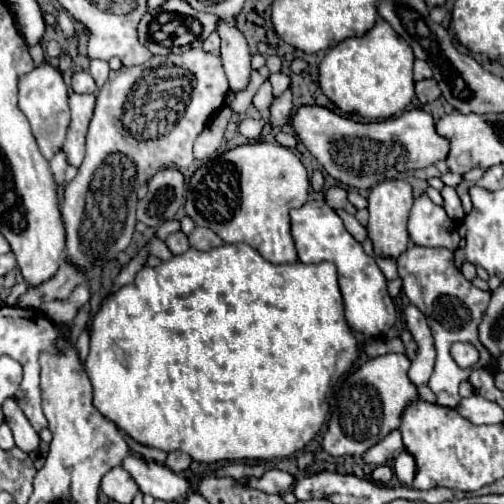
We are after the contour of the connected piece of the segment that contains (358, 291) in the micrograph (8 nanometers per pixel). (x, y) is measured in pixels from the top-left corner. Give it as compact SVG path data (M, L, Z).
M309 200L301 208L291 210L291 232L301 262L333 262L337 266L349 326L367 336L385 336L397 318L393 300L387 294L387 280L375 264L375 258L365 254L363 246L345 230L343 220L335 214L335 210L327 206L325 200Z

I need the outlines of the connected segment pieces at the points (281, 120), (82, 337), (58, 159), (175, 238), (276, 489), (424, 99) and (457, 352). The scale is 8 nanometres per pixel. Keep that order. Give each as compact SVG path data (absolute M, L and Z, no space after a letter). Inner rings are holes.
M287 90L279 100L275 100L273 102L273 106L271 106L271 118L269 118L269 122L271 122L271 126L277 126L277 128L281 128L281 126L285 126L289 120L291 120L291 116L293 116L293 104L291 104L291 90Z
M87 326L87 328L79 334L79 338L77 338L77 352L79 352L81 362L85 362L85 358L87 358L87 354L89 354L89 336L91 336L91 328Z
M59 150L49 164L51 164L51 172L53 172L53 176L55 176L57 186L61 186L63 180L65 180L65 168L67 168L67 156L63 154L63 150Z
M175 232L175 234L171 234L171 236L165 240L165 244L169 246L169 250L171 250L173 256L183 254L183 252L189 250L189 242L187 242L187 236L185 236L183 232Z
M275 468L275 470L267 470L263 474L263 478L259 478L259 480L257 478L245 478L243 484L251 484L251 488L267 492L267 494L283 496L283 494L287 494L293 488L295 476L285 472L285 470L277 470Z
M431 78L431 80L421 80L415 84L415 96L421 104L427 104L427 102L433 102L441 96L441 90L437 86L437 82Z
M465 342L453 344L450 353L455 362L463 369L471 368L479 360L477 350L471 344L465 344Z

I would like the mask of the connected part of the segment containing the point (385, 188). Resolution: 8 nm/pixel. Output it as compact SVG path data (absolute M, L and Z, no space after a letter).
M385 180L377 184L371 194L369 194L369 238L373 242L373 252L383 258L393 258L397 260L409 244L409 234L407 234L407 218L409 210L413 206L413 192L411 186L405 180Z

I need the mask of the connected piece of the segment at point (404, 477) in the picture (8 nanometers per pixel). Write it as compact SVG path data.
M407 452L399 454L397 460L393 462L393 472L403 486L411 486L413 478L415 478L415 460L411 458L411 454L407 454Z

